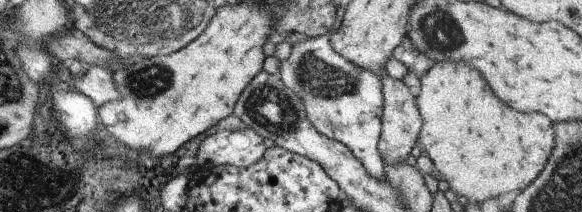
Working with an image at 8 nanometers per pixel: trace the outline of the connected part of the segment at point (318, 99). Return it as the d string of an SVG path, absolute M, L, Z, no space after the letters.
M326 36L293 44L288 58L281 60L276 73L285 88L300 96L306 120L320 134L344 144L368 176L385 180L383 162L378 154L380 116L382 116L381 78L336 54Z

